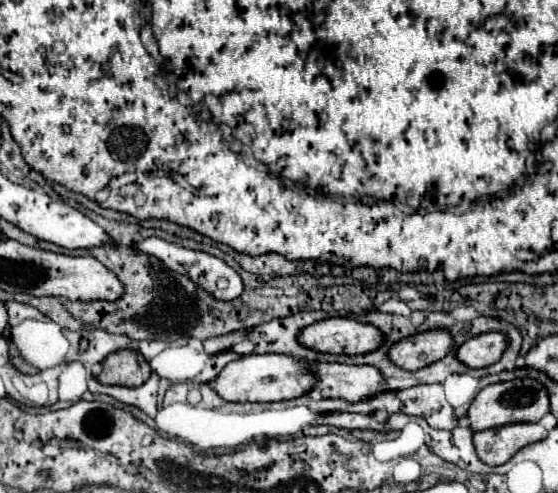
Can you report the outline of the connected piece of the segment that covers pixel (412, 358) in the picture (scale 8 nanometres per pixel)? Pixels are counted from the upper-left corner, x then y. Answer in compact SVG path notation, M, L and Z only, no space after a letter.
M444 328L408 336L390 348L390 360L404 370L420 370L436 360L442 360L454 346L452 334Z

